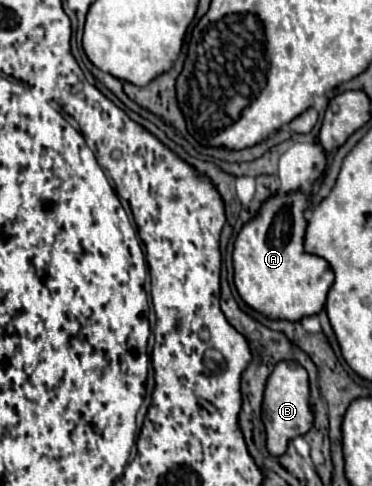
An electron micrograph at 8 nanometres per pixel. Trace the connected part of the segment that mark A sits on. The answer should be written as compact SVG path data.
M293 190L291 194L275 194L269 196L263 206L259 208L257 216L251 218L239 232L234 243L233 268L234 284L237 286L239 296L255 310L263 312L269 318L279 320L301 320L311 314L319 314L325 306L327 292L333 284L333 270L327 266L325 258L319 258L315 254L307 254L303 248L303 238L307 230L305 220L305 206L309 204L311 192L305 190Z

